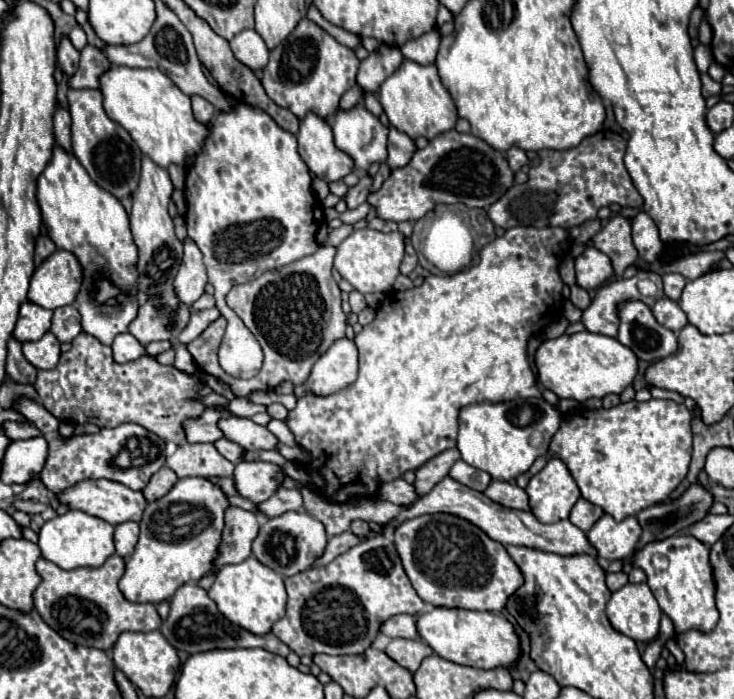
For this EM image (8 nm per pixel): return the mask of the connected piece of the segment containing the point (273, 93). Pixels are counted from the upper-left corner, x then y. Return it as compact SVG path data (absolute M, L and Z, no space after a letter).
M303 18L293 34L289 34L281 46L271 50L261 82L267 96L281 108L289 108L299 120L303 120L309 112L329 118L337 112L339 98L345 94L345 90L355 86L357 68L359 60L351 48L339 44L331 34L327 34L309 18Z

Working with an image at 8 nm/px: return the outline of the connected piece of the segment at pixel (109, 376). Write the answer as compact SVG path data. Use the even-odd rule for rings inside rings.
M81 332L71 342L71 350L61 354L59 364L53 370L39 370L35 382L35 390L39 392L39 402L61 422L93 423L100 428L114 428L123 422L135 422L155 432L165 442L175 442L175 444L185 442L185 434L181 428L183 420L201 416L201 412L205 410L201 402L195 402L195 398L199 396L199 388L203 388L203 382L193 380L189 374L177 370L175 366L159 364L149 354L143 354L133 362L117 364L111 356L111 348L85 332Z

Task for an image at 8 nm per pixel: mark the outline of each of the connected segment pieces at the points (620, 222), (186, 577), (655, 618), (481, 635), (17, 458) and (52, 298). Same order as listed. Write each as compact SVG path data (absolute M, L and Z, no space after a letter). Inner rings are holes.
M623 216L609 218L609 222L593 236L593 242L599 252L605 252L611 258L617 276L639 258L637 248L631 242L631 224Z
M183 478L163 498L149 502L143 520L141 534L133 554L127 558L125 574L119 580L119 590L129 602L159 604L169 600L185 582L199 582L213 568L217 546L221 542L223 512L229 506L227 496L205 478ZM175 508L175 510L171 510ZM171 512L187 516L187 530L171 526ZM197 530L197 532L195 532Z
M645 582L625 584L613 592L607 604L607 618L617 632L637 642L651 642L659 632L661 608Z
M433 608L415 616L417 632L423 642L427 642L433 652L455 664L473 668L497 668L513 666L519 658L519 640L513 626L499 614L477 612L477 610L457 610L457 608Z
M43 436L9 442L3 464L1 464L1 480L5 484L23 484L41 472L47 460L47 440Z
M55 250L31 276L29 300L55 310L73 304L81 288L81 262L67 250Z

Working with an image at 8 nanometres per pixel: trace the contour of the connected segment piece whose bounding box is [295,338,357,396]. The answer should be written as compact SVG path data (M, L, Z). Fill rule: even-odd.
M339 338L329 350L315 362L311 376L303 386L295 388L297 396L307 392L329 396L357 378L357 346L349 338Z

